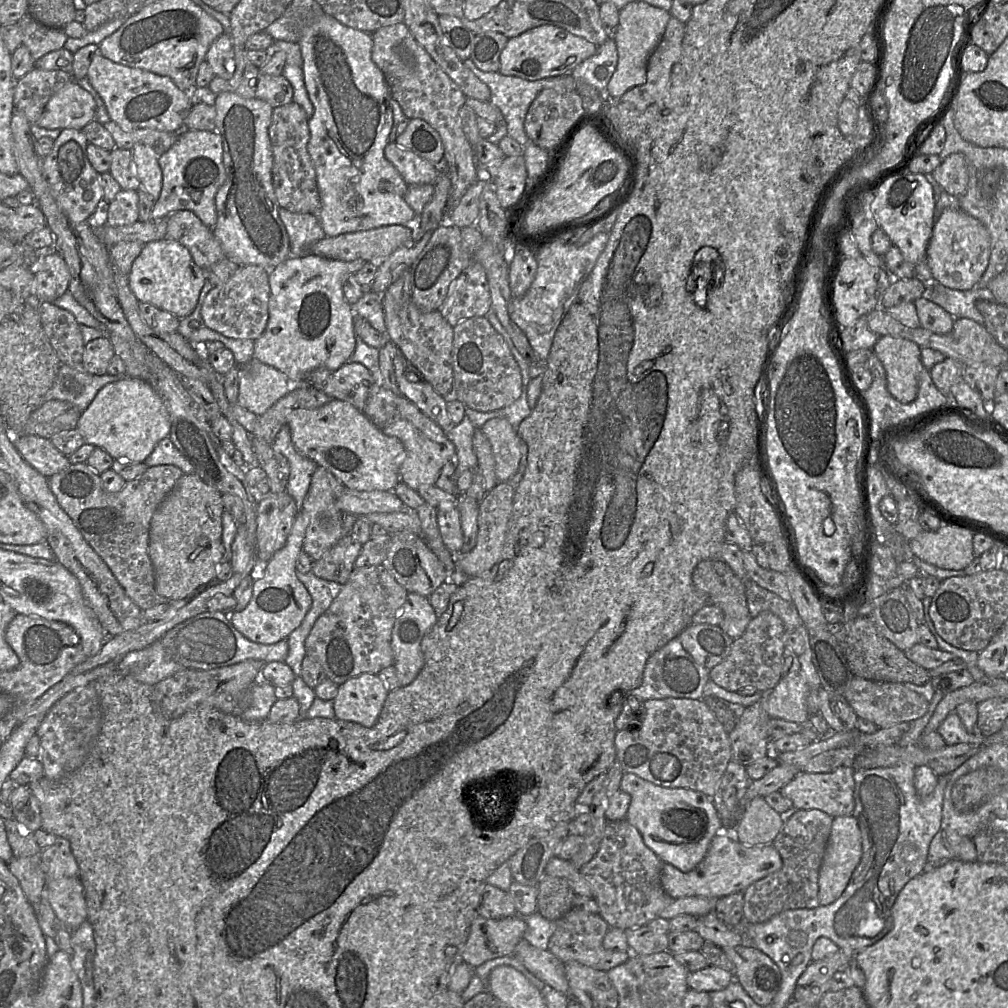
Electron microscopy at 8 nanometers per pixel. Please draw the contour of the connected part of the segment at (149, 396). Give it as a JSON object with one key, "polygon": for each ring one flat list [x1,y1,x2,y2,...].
{"polygon":[[124,376,97,393,77,429,86,444,102,448,114,459,144,462,162,439,170,437,171,423,162,398,149,383]]}

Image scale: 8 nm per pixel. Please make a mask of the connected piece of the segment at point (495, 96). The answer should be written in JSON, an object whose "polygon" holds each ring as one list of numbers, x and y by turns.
{"polygon":[[471,58,466,59,464,63,471,70,471,72,473,72,473,74,490,89,491,98,489,101,503,114,506,122,507,135,523,146,533,144,527,136,524,128,527,112,539,93,555,84,556,81,554,79,556,77,529,81,515,76,506,76,501,74,499,71,484,72,475,65]]}

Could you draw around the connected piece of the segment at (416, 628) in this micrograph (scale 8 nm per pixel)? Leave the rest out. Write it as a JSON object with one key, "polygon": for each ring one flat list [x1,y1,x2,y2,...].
{"polygon":[[410,592,394,622,391,633,391,648,394,655,393,666,402,686,413,682,424,665,424,656,421,642,426,633,433,627,438,619,429,598]]}

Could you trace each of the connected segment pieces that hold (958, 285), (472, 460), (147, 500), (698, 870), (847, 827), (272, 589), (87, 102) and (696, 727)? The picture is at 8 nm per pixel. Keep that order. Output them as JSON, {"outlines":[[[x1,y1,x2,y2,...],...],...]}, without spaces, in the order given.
{"outlines":[[[960,208,945,209,936,219,925,262,937,282,953,290,972,290,987,269,989,256,990,234,978,219]],[[465,415,460,423,454,424,453,428,447,432,448,438,456,449,458,466,455,474,457,478,463,471,475,470,478,467,478,460,473,450,473,435,476,428,469,417]],[[86,463,71,464,49,477,51,491,61,508,69,515,84,539,107,564,126,594,141,610,168,602,168,599,159,595,155,589,154,568,148,554,149,528,155,510,183,475,182,470,173,465,151,466,139,477,126,481,123,489,117,493,105,491,100,474]],[[717,834,713,837,703,860,691,871,683,872,669,863,663,863,661,884,674,899,687,896,721,898,743,893,751,884,781,869,779,852,770,845,747,846,736,838]],[[853,816,833,818,830,835,819,870,819,903,827,906,835,902,846,889,862,855,861,833,857,819]],[[301,509,296,515,285,546,267,563,258,562,258,570,250,574,253,578,253,592,248,605,243,610,229,613,234,628,252,642,270,645,287,639,301,625,311,607,311,596,298,579,296,569,296,559,303,550,307,526,308,516]],[[72,80,50,98,36,124,49,130,82,131,95,119,95,110,96,103,91,94]],[[665,698,645,700,644,714,639,728,633,731,616,730,615,750,623,773,632,773,657,785,700,791,709,797,716,793,731,761,729,733,709,709,703,699]]]}

